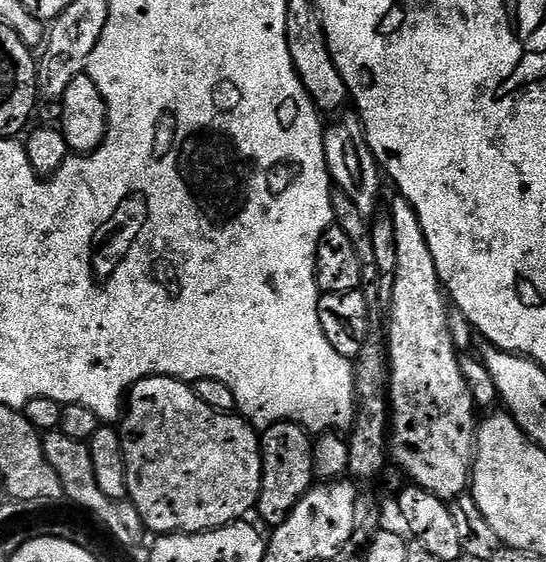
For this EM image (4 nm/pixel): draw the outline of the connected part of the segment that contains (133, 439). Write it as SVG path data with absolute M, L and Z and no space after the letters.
M148 376L133 385L127 396L127 407L119 424L121 445L125 451L127 466L128 499L139 510L146 529L153 534L192 534L194 532L211 532L214 528L222 528L228 524L240 521L248 512L252 513L257 507L257 499L261 493L261 437L258 429L248 420L237 414L216 412L199 398L196 391L186 381L176 380L174 376Z

